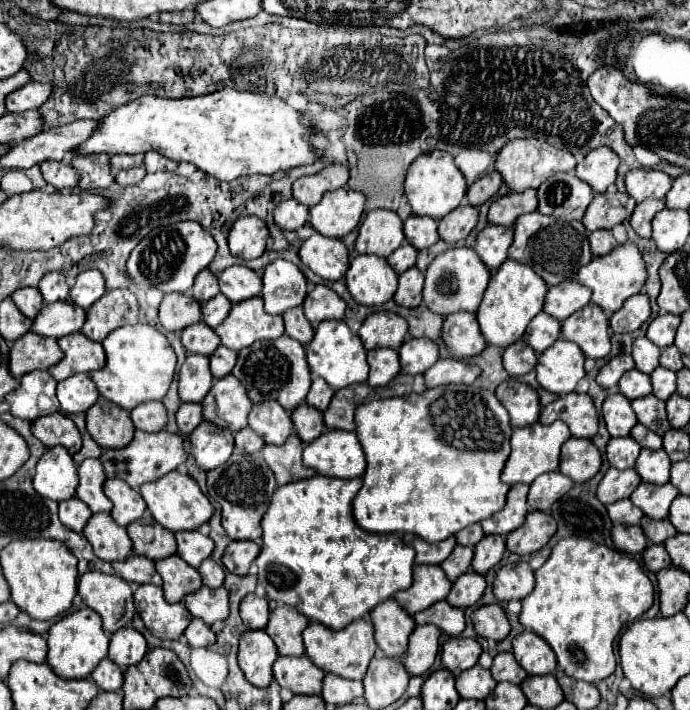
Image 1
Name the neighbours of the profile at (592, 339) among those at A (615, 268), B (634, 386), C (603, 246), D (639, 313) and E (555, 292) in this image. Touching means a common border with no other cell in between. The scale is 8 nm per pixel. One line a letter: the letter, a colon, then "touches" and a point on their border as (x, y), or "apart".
A: touches (600, 308)
B: apart
C: apart
D: touches (609, 326)
E: touches (575, 312)

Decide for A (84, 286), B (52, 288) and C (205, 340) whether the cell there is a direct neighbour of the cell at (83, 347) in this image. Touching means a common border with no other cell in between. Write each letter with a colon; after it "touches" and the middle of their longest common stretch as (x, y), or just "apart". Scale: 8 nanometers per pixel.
A: apart
B: apart
C: apart

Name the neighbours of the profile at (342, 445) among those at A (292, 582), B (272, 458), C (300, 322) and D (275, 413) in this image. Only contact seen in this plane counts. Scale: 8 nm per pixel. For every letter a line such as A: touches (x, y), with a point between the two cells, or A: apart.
A: touches (337, 477)
B: touches (304, 464)
C: apart
D: apart

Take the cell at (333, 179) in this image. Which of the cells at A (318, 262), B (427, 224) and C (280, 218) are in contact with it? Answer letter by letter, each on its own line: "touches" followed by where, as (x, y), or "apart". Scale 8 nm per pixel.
A: apart
B: apart
C: touches (300, 202)

